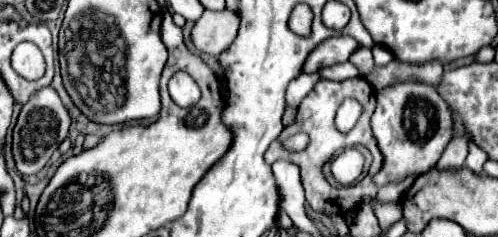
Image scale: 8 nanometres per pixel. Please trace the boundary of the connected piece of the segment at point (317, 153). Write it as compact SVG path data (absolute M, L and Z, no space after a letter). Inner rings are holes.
M354 77L354 79L344 79L344 81L328 81L328 79L322 79L316 83L316 87L302 99L300 107L298 107L298 113L296 113L296 119L290 127L284 127L284 131L280 133L280 141L284 141L286 137L294 135L294 133L308 133L310 135L310 145L306 147L306 151L302 153L288 153L280 147L280 159L286 159L286 161L292 161L300 167L300 175L302 175L302 187L304 187L304 193L306 193L306 203L320 215L342 215L346 211L352 211L360 205L360 201L364 197L370 197L370 193L374 193L374 185L370 181L370 177L374 173L378 173L382 169L382 155L380 155L380 149L376 145L376 139L372 135L372 129L370 129L370 115L362 115L362 119L358 121L358 125L348 131L348 133L340 133L336 127L334 127L334 115L336 115L336 109L340 107L342 103L342 89L358 89L356 93L356 99L360 103L368 103L364 99L368 99L368 95L374 95L372 87L368 85L368 81L364 77ZM354 145L364 145L370 149L372 157L374 157L374 163L370 167L370 173L368 173L368 179L362 179L362 181L356 185L356 187L350 187L350 189L338 189L334 185L330 185L326 181L326 177L322 175L322 167L328 163L328 159L332 155L336 155L338 151L342 151L344 147L354 147Z

